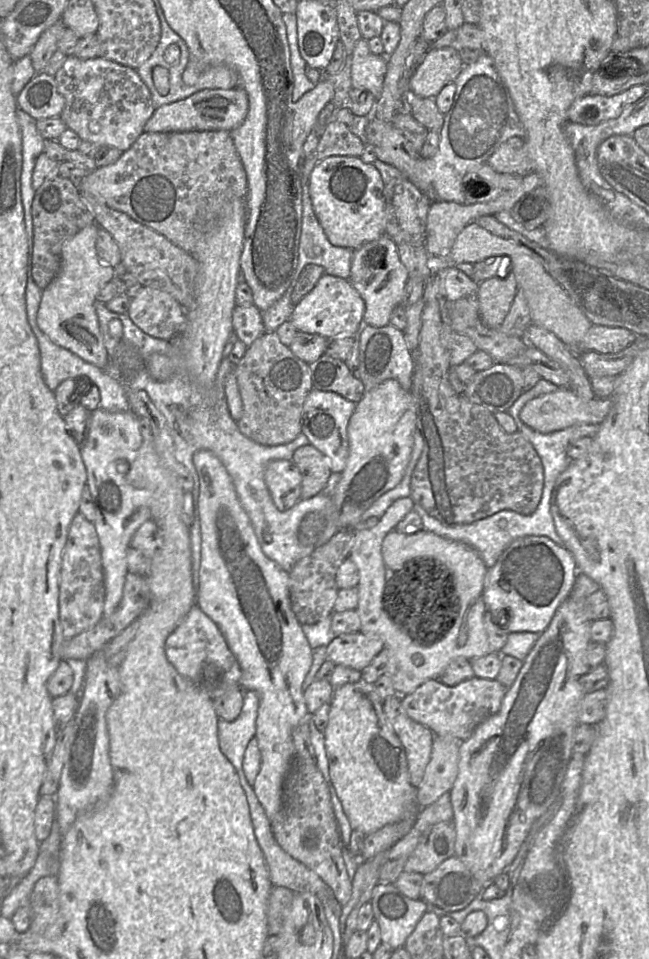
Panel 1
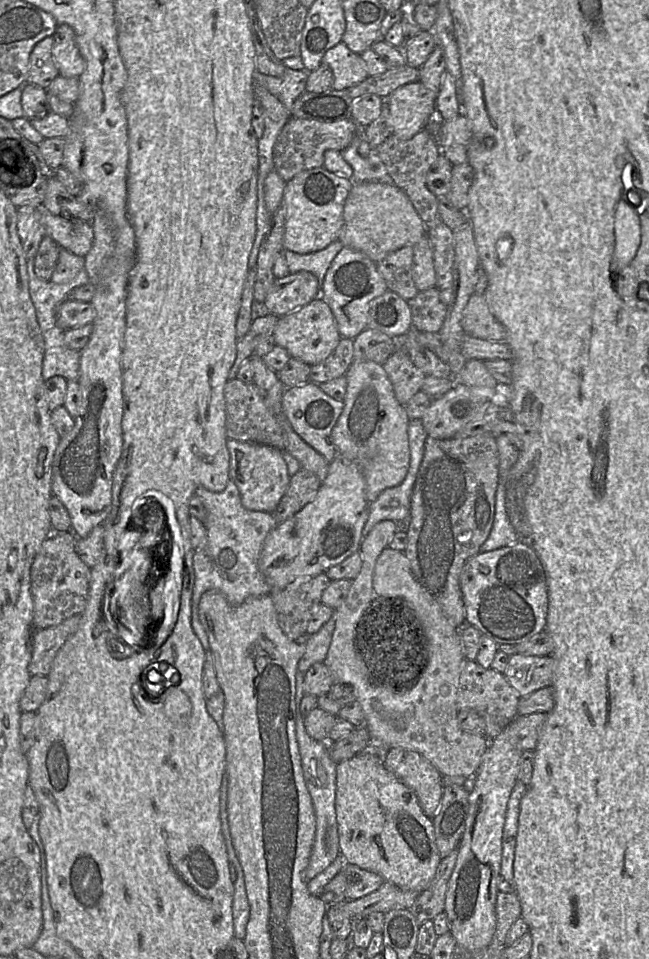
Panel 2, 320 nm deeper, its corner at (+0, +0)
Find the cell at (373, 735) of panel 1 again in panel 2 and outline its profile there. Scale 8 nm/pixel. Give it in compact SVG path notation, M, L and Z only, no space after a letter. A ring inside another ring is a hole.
M370 744L364 751L336 765L335 811L340 853L346 863L375 872L385 882L402 889L421 893L433 881L442 860L435 843L433 822L423 813L415 792L385 767L385 750L378 744Z

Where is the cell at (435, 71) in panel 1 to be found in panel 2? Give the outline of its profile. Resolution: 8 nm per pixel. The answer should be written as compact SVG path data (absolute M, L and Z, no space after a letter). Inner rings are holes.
M419 80L397 88L386 100L392 134L402 140L409 140L437 114L436 92L427 89Z

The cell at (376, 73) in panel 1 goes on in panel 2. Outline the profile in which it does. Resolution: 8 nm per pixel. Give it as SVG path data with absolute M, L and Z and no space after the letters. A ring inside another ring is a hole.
M343 41L328 49L322 60L333 73L332 88L342 90L368 77L366 64L360 54L351 51Z

